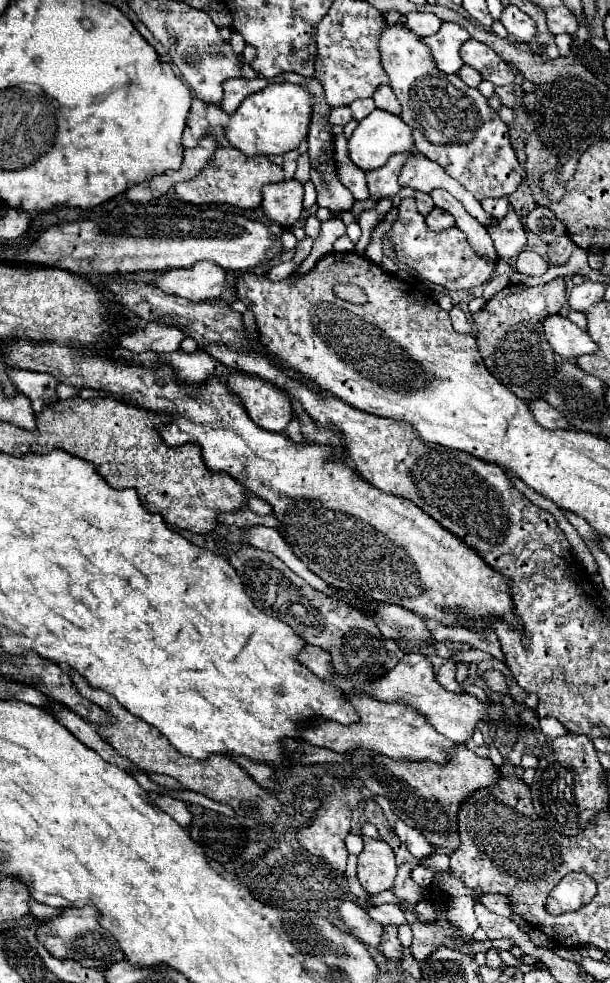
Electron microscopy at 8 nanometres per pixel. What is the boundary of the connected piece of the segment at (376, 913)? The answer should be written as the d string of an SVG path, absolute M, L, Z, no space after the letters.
M378 905L378 907L372 907L368 915L382 925L404 925L406 923L404 911L398 905Z

